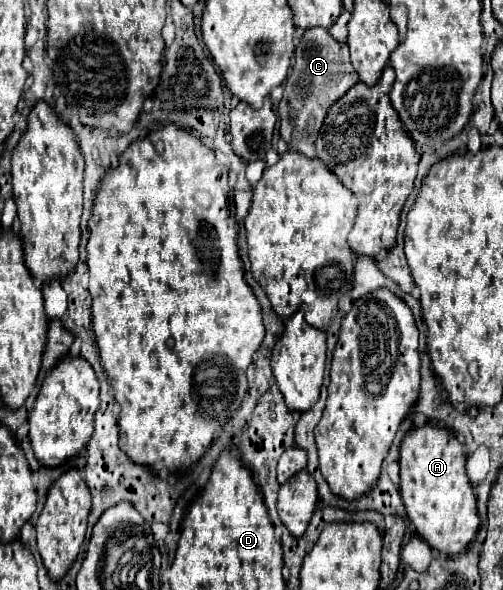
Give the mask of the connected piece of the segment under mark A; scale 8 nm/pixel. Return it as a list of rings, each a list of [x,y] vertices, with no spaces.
[[[424,425],[412,429],[400,447],[400,495],[414,525],[432,549],[442,555],[458,555],[476,539],[480,517],[476,511],[476,495],[466,475],[464,445],[452,435],[450,429]]]

